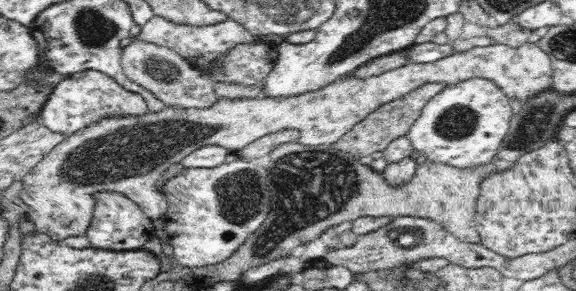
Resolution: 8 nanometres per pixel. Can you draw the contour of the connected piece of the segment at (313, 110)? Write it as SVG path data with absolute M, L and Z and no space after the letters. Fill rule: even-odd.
M526 43L519 48L519 65L517 65L517 48L510 48L509 46L501 44L493 44L493 46L485 46L484 48L473 48L472 50L467 50L465 52L455 52L451 56L446 56L445 58L436 60L435 62L427 63L407 63L406 65L400 66L399 68L388 70L387 72L379 73L375 76L369 77L357 77L352 76L351 73L346 76L337 78L333 80L331 84L324 85L323 88L313 90L313 92L301 92L299 96L263 96L263 98L225 98L220 97L209 105L207 108L179 108L177 106L165 106L161 108L159 112L151 112L147 110L143 116L131 116L130 113L116 113L115 116L105 116L101 117L100 120L97 120L95 124L84 125L83 128L77 130L75 134L67 135L63 142L60 142L51 149L51 152L48 152L39 162L35 165L35 168L23 177L22 183L23 188L20 190L20 198L29 206L29 216L28 218L33 221L37 231L51 237L55 241L63 241L65 238L70 236L81 236L85 235L87 229L89 228L92 214L94 213L94 206L96 205L96 200L94 195L98 192L107 192L115 191L119 192L121 195L127 196L131 199L131 202L137 203L141 207L143 214L147 215L151 220L157 220L162 218L165 212L167 212L167 201L163 193L159 189L160 180L162 178L163 172L169 168L172 164L181 163L182 160L198 148L201 148L205 145L219 145L220 147L226 148L230 152L239 150L247 144L251 144L254 140L261 138L262 136L283 130L297 130L299 131L298 143L307 145L307 146L327 146L331 147L335 144L342 136L345 136L358 122L361 122L367 115L370 115L371 112L377 110L379 107L382 107L384 104L388 104L391 101L401 98L403 95L410 93L415 88L419 88L421 84L427 84L427 82L436 82L439 84L445 84L446 86L451 86L463 82L463 80L469 80L472 78L483 78L485 80L490 80L494 82L498 87L513 101L521 100L522 102L535 96L536 93L543 92L545 88L552 88L551 86L551 74L553 69L551 69L551 59L547 53L544 53L537 44Z

